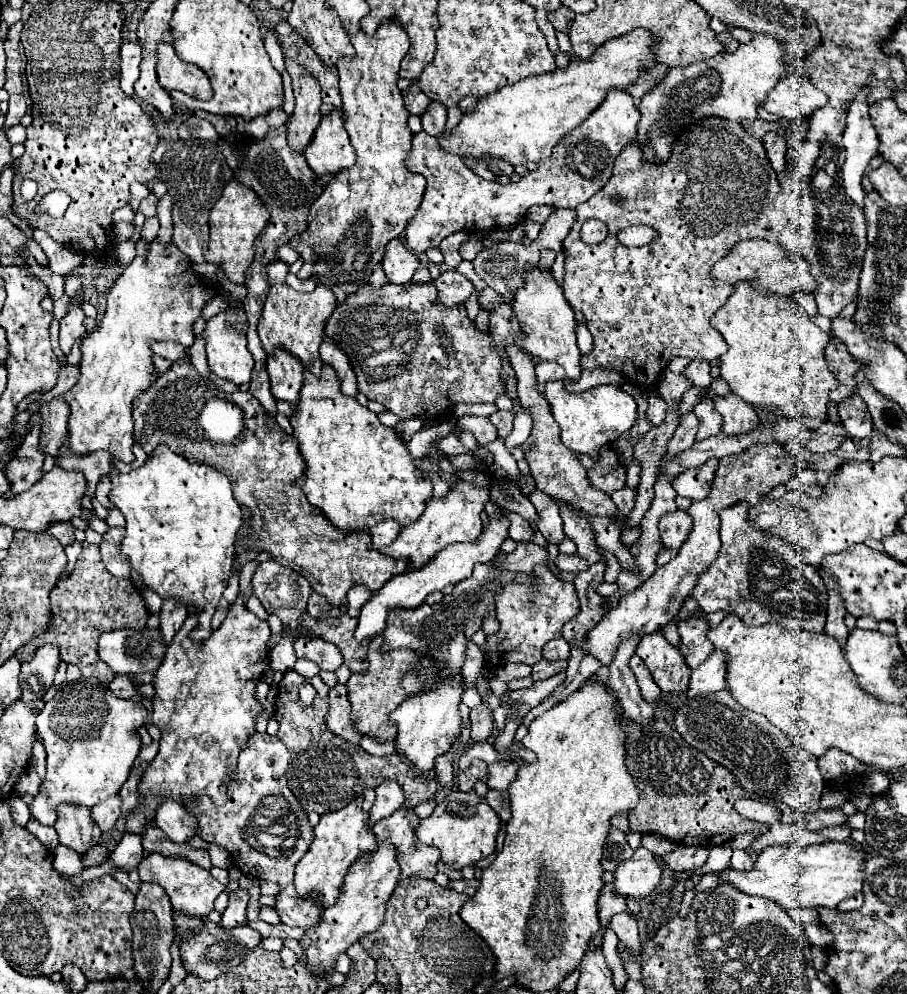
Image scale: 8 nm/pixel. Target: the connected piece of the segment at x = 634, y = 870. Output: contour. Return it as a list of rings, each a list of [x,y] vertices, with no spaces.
[[[636,848],[632,858],[618,864],[614,870],[614,896],[622,898],[644,898],[660,884],[662,868],[652,852]]]

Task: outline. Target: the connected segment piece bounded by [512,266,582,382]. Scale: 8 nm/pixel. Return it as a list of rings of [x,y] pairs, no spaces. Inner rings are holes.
[[[536,266],[530,268],[530,272],[526,274],[524,288],[520,288],[514,296],[512,310],[518,320],[520,332],[522,332],[522,336],[516,334],[516,344],[524,352],[528,352],[536,358],[558,362],[566,370],[566,376],[572,382],[576,382],[582,374],[580,350],[578,350],[576,334],[574,334],[576,318],[574,318],[574,310],[566,304],[566,298],[562,296],[562,288],[556,284],[552,272],[544,272]]]

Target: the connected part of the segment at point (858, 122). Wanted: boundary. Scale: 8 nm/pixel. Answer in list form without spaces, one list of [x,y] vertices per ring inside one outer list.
[[[862,88],[856,98],[848,106],[848,116],[846,116],[846,130],[844,130],[844,148],[846,148],[846,162],[842,168],[844,176],[844,190],[846,194],[862,208],[864,200],[864,190],[862,190],[862,176],[864,170],[868,168],[868,162],[872,156],[878,154],[878,136],[876,130],[870,122],[868,116],[868,96],[870,88]]]

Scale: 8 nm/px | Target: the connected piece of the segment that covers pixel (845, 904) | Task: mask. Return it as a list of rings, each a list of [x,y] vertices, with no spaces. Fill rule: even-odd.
[[[858,892],[854,898],[846,898],[846,900],[842,900],[842,902],[838,904],[838,910],[840,910],[840,912],[858,910],[858,908],[862,906],[862,900],[864,900],[864,896],[862,896],[862,892]]]

